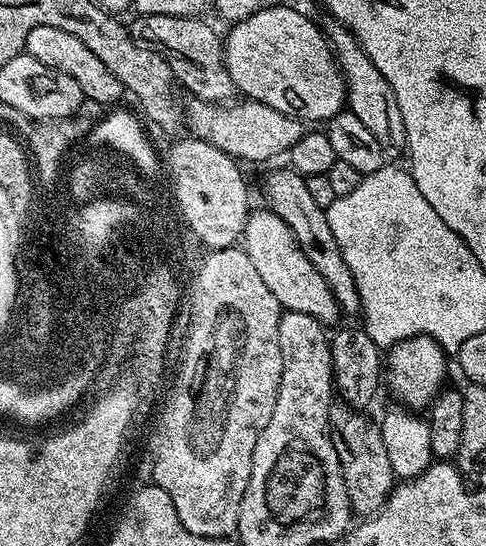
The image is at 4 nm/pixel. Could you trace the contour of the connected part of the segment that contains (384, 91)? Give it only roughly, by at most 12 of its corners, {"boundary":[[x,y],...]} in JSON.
{"boundary":[[341,24],[328,41],[346,106],[387,155],[406,148],[392,84]]}

